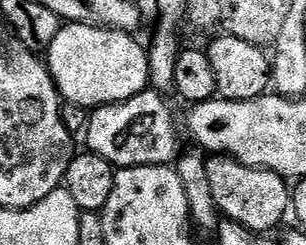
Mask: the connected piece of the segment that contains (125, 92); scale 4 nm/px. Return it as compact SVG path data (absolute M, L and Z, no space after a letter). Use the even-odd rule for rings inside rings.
M68 23L57 33L53 45L45 52L47 70L55 87L66 102L86 109L104 107L110 103L129 101L148 90L149 61L147 47L135 40L134 34L94 27L84 23Z

